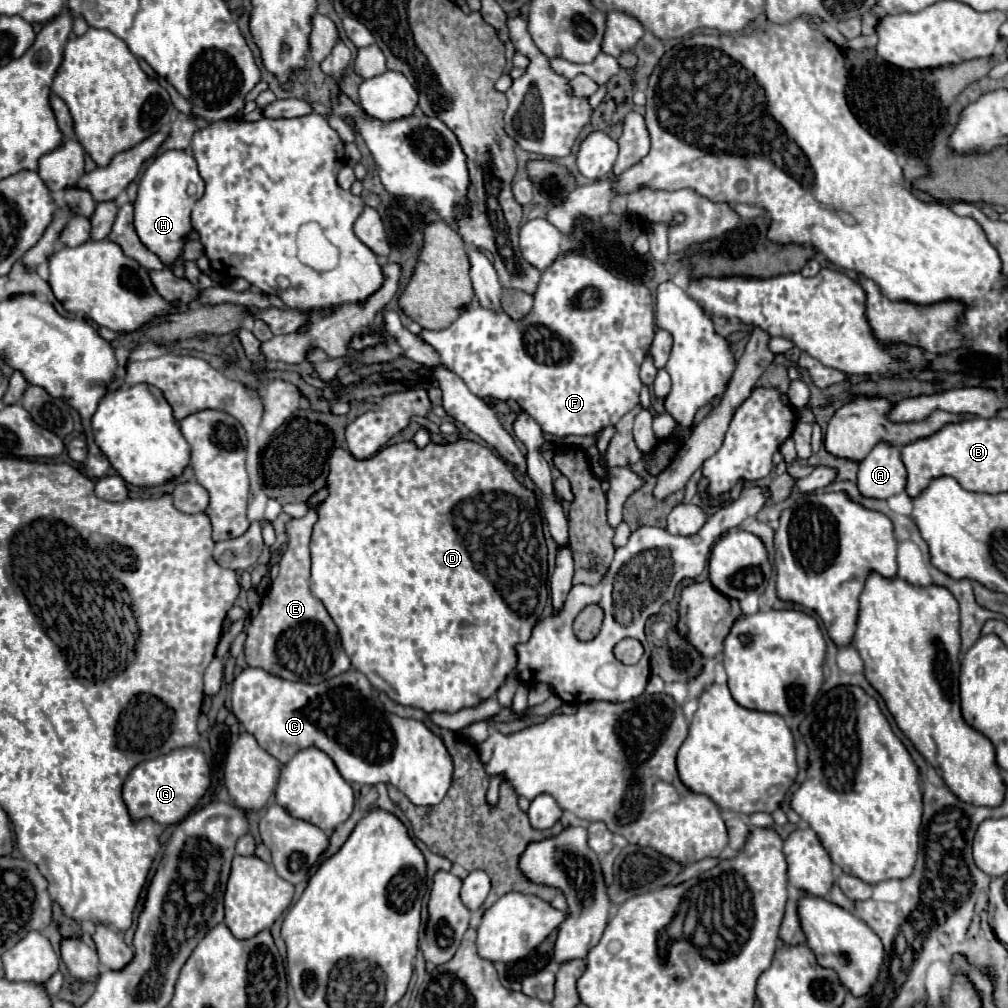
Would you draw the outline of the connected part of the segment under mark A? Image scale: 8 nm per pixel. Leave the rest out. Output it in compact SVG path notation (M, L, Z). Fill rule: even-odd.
M880 441L864 461L860 461L858 487L866 497L892 497L906 487L906 467L900 459L900 447Z

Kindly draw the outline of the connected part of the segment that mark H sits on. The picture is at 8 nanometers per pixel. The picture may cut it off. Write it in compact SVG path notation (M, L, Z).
M164 151L156 155L138 183L138 199L134 203L134 227L140 241L154 251L164 265L174 263L184 247L184 235L192 231L190 211L204 193L204 181L196 167L196 159L186 151Z

